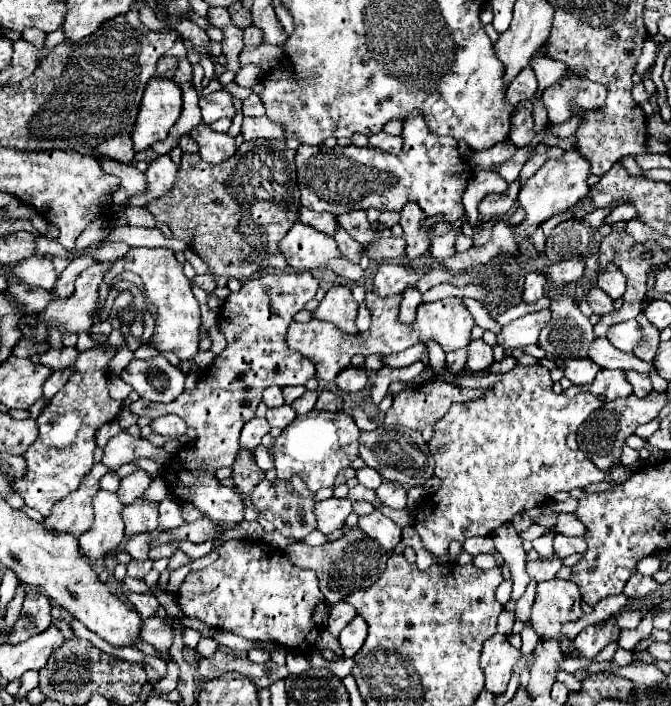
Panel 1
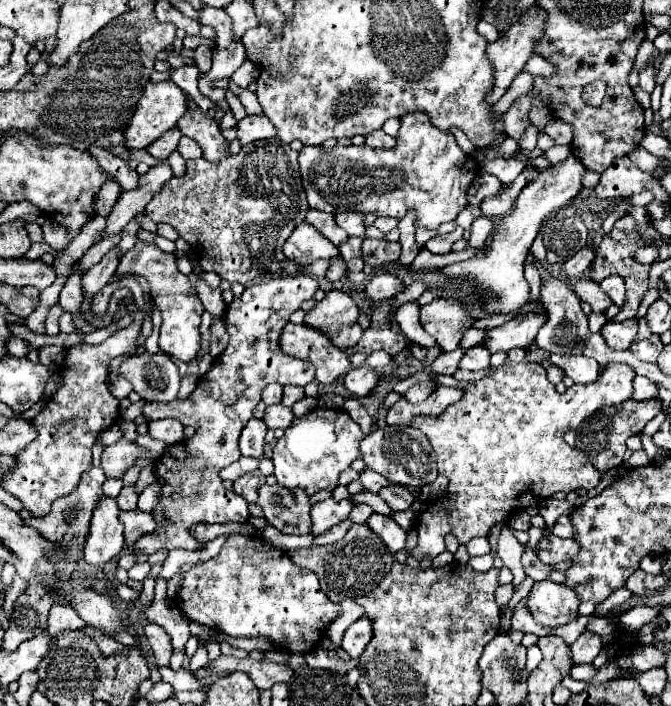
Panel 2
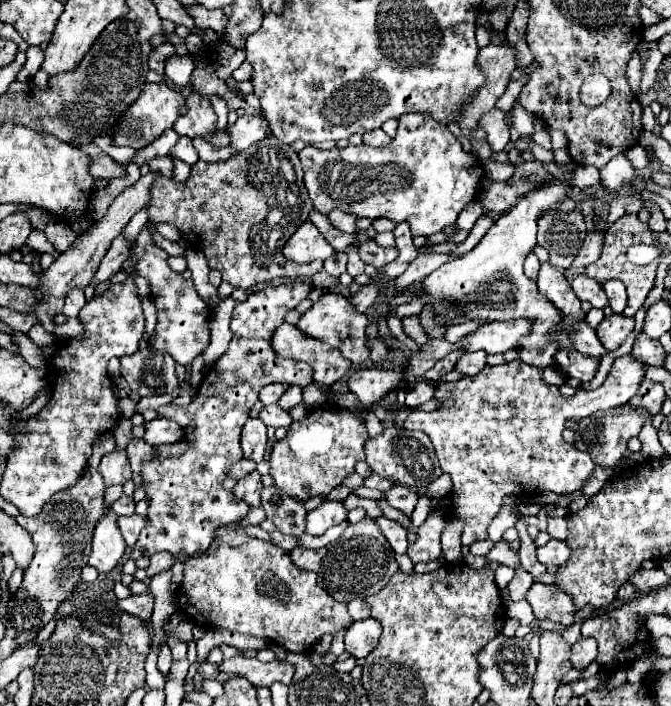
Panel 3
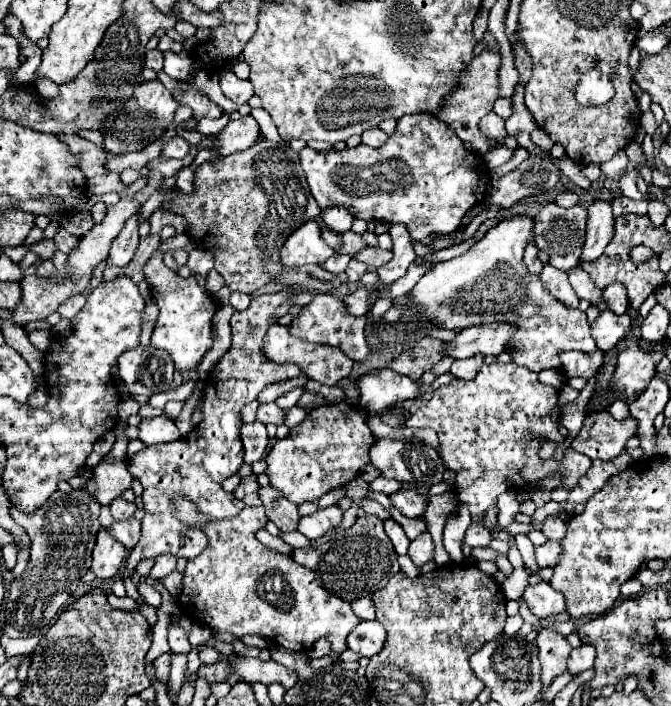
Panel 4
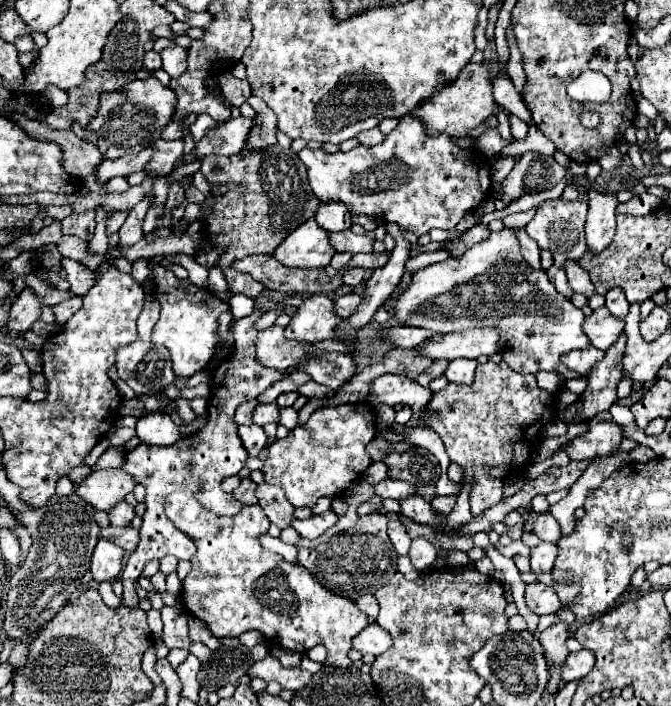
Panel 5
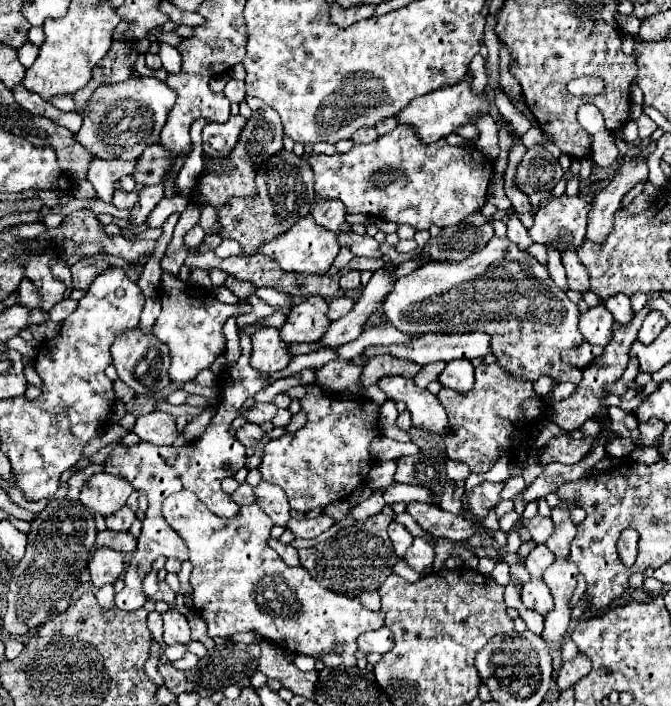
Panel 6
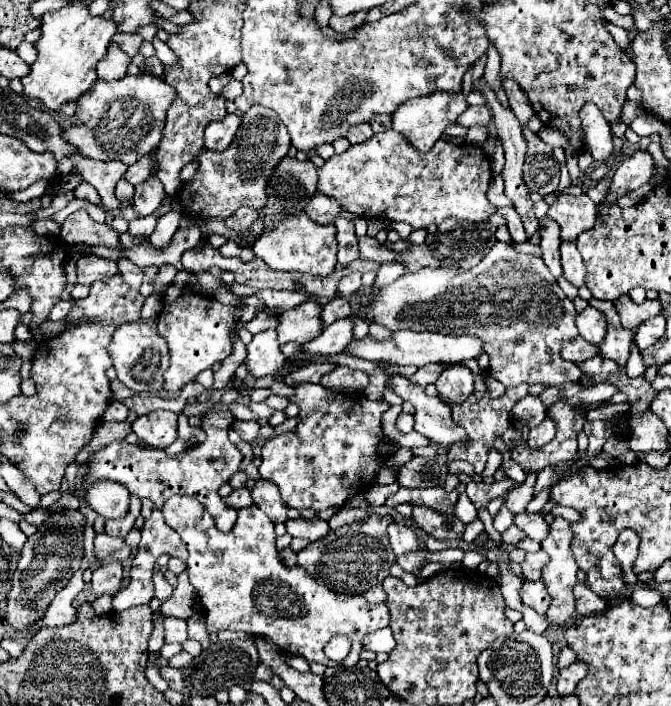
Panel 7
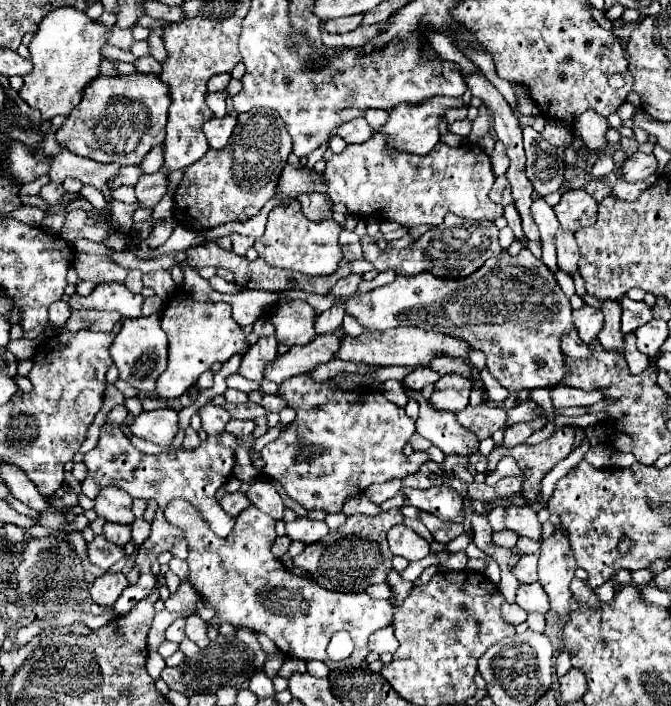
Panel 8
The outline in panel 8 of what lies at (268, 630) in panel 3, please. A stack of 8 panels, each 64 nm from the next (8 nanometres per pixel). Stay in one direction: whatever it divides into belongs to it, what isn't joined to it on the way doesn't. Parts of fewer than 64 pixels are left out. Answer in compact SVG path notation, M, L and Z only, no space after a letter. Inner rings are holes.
M172 500L172 504L166 506L164 516L170 524L184 528L190 548L190 584L218 610L218 616L212 618L212 622L230 622L254 632L264 632L286 656L300 658L304 662L320 660L330 668L338 668L340 664L360 666L370 652L370 634L392 622L392 606L388 600L374 600L364 592L330 592L310 578L290 574L270 552L276 538L274 520L256 506L248 506L240 512L234 530L226 540L218 538L208 524L200 520L196 508L192 508L192 504L184 504L184 500ZM338 630L346 630L352 636L354 652L342 662L332 662L326 654L326 646Z

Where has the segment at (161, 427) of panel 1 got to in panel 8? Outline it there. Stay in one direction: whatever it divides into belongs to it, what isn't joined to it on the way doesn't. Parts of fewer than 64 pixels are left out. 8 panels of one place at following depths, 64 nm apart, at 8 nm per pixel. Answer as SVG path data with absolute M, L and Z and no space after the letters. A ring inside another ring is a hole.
M168 408L142 412L130 426L130 432L138 438L150 440L158 446L170 446L178 432L178 414Z

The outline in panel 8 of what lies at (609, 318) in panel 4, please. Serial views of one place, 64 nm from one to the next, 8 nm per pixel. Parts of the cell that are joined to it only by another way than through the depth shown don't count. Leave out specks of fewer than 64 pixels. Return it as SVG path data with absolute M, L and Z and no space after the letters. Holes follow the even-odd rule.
M582 306L580 310L572 312L572 322L574 322L582 342L590 344L592 340L598 338L598 332L600 332L600 328L604 324L604 316L602 316L602 312L598 308Z

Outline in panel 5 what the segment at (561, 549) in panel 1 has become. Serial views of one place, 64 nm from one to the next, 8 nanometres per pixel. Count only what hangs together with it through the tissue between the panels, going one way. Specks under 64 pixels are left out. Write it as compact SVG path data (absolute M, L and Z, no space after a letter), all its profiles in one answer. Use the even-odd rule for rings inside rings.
M540 542L536 548L532 548L532 554L530 554L530 566L532 566L532 572L534 572L534 574L540 574L540 572L552 572L556 556L558 556L556 544Z

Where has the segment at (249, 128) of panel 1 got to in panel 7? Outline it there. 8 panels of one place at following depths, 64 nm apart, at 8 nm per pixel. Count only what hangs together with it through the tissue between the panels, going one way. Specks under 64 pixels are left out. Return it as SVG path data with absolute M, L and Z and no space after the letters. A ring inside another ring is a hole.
M226 114L222 120L206 124L206 128L204 128L206 150L224 152L224 148L228 148L228 144L232 142L238 126L240 126L240 116L236 116L236 114Z

